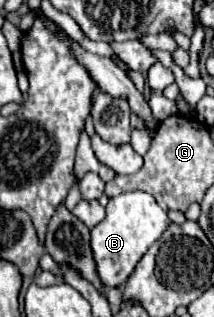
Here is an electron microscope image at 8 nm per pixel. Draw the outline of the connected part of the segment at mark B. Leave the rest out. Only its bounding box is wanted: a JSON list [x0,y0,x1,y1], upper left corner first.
[91,191,169,287]

